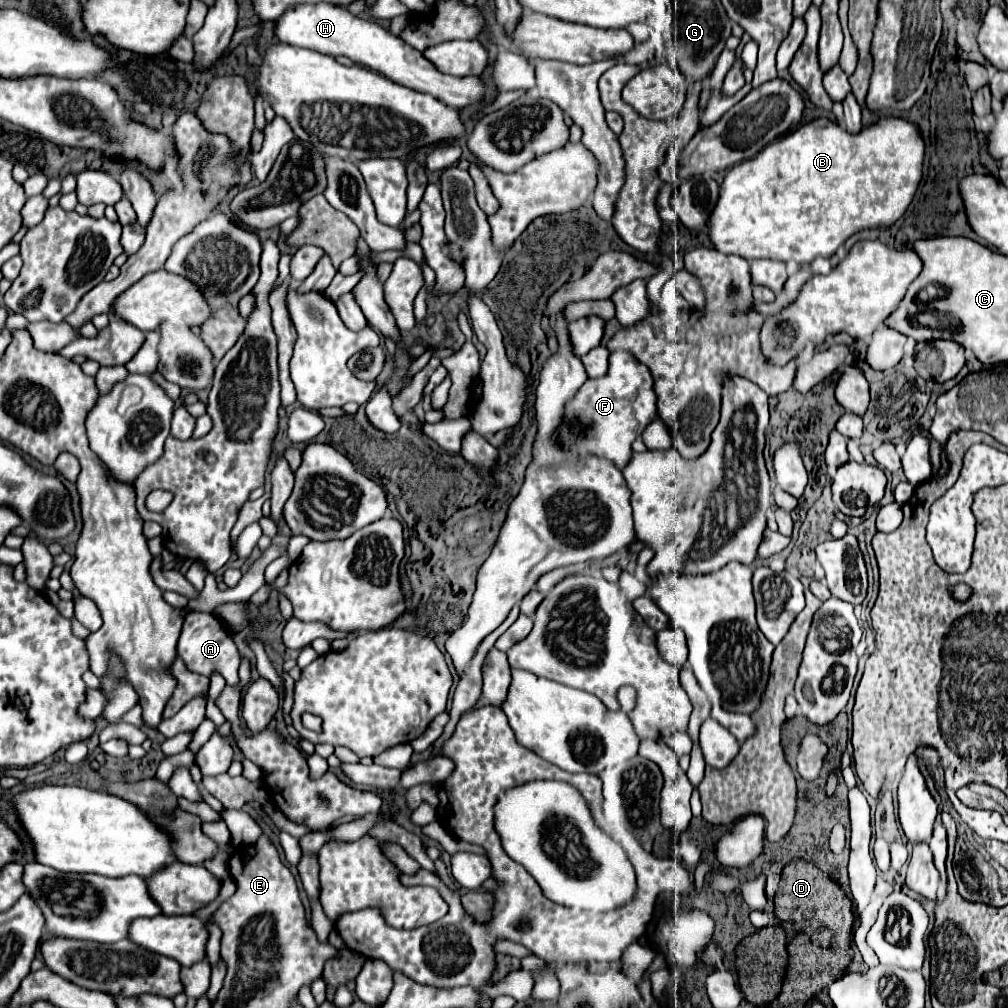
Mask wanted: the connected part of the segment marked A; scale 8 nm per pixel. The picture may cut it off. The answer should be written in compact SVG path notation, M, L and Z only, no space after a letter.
M189 612L185 616L183 630L179 636L179 654L191 672L209 676L213 670L219 670L223 674L223 678L227 680L227 684L231 684L231 686L239 684L237 670L239 670L241 658L239 658L237 646L233 644L231 632L225 628L225 624L221 620L217 620L217 616L207 614L207 612Z

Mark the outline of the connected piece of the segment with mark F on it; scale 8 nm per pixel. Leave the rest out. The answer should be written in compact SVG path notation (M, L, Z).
M615 350L609 356L609 372L603 378L589 378L567 404L557 438L577 454L601 454L623 468L631 456L631 442L641 436L655 416L657 406L651 372L633 354L627 354L627 350Z

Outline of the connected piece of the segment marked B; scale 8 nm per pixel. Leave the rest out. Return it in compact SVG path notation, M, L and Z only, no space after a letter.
M881 114L859 134L849 134L843 126L817 118L727 172L719 202L709 218L709 238L719 252L737 254L745 260L769 258L811 264L819 256L831 258L849 236L869 228L889 230L907 212L923 178L923 162L925 140L919 126L909 120Z

